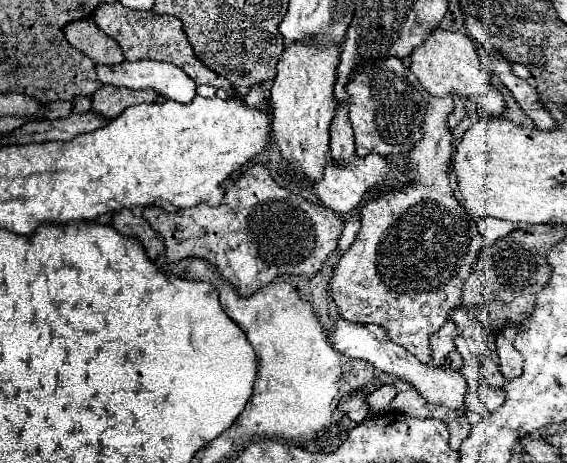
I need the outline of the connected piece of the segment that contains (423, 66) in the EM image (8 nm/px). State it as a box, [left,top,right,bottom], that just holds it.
[409,28,505,114]

